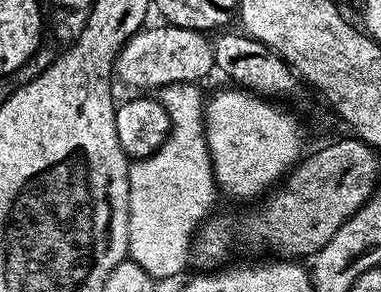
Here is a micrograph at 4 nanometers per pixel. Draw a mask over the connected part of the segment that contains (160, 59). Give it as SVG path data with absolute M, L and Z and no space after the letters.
M159 23L135 33L116 56L115 80L129 85L132 91L159 91L165 85L187 85L200 80L214 69L214 45L198 29Z

